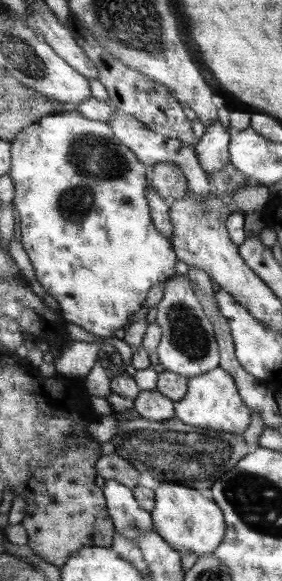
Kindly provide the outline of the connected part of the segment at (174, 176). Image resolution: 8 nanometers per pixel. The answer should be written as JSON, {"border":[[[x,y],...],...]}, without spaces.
{"border":[[[175,163],[154,164],[154,177],[151,184],[161,198],[168,200],[169,204],[189,196],[187,177]]]}

